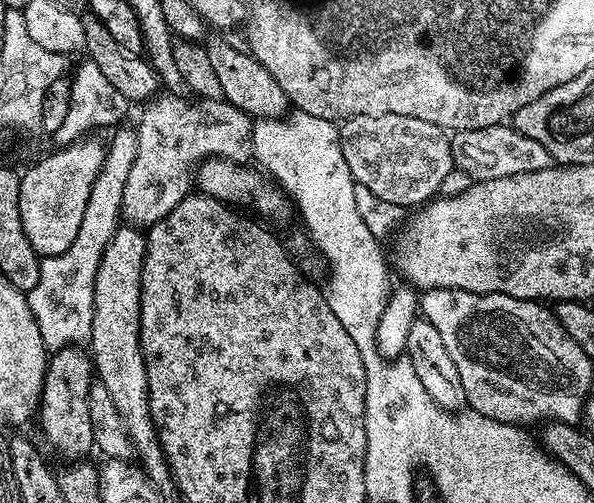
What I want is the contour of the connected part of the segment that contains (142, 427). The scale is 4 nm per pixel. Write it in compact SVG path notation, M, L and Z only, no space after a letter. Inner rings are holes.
M121 226L103 252L94 280L94 328L87 344L99 382L107 386L115 406L119 406L123 426L127 426L129 437L133 439L140 467L154 484L164 486L170 483L171 471L165 451L157 440L157 427L149 409L147 370L141 353L141 275L146 239L146 233L140 227Z

